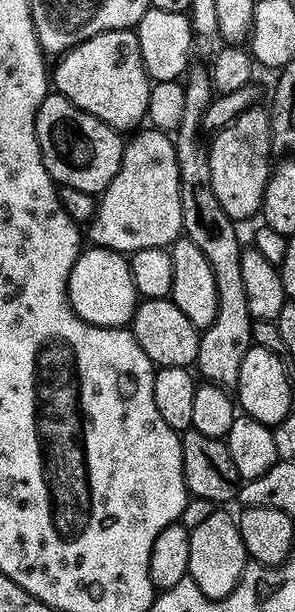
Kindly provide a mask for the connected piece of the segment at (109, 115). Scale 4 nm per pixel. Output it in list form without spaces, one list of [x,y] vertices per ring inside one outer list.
[[[135,29],[102,32],[82,44],[72,46],[69,51],[69,54],[57,64],[56,70],[54,66],[55,89],[65,94],[78,108],[98,116],[98,120],[102,120],[107,126],[114,127],[117,132],[135,131],[141,125],[139,122],[145,121],[150,89],[150,79],[144,70],[144,61],[140,55],[140,45]]]

